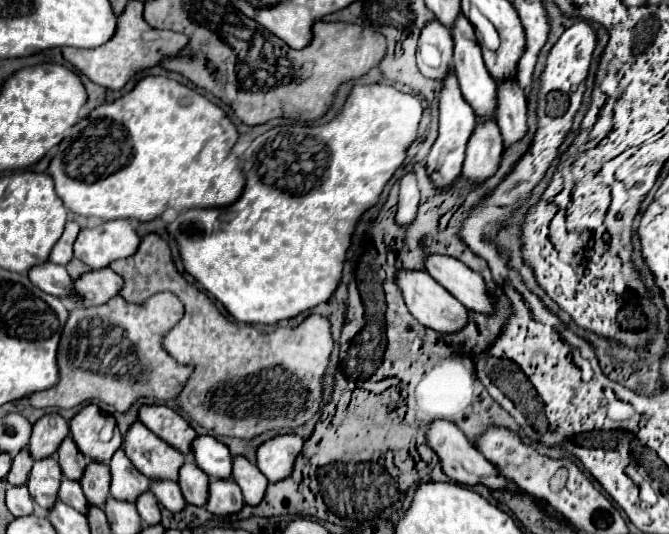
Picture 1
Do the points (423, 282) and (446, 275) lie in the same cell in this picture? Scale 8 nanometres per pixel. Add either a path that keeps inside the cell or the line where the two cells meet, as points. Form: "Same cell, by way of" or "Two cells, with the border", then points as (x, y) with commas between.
Two cells, with the border (423, 269), (438, 284), (446, 288), (454, 298), (457, 298), (469, 311)

